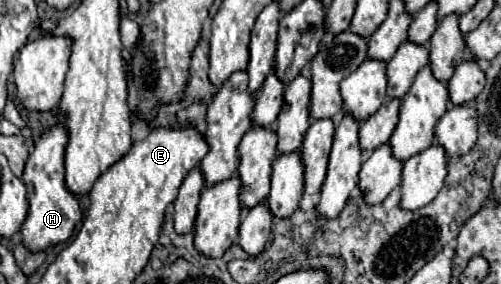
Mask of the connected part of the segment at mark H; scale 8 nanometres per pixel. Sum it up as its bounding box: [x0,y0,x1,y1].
[21,123,83,251]

